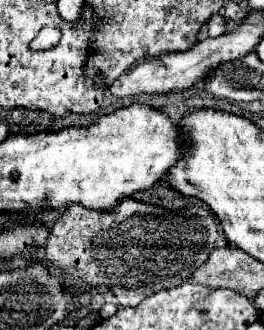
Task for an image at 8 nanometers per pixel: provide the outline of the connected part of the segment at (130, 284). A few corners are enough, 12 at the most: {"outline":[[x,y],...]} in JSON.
{"outline":[[200,199],[70,205],[44,261],[120,305],[182,285],[218,239]]}

